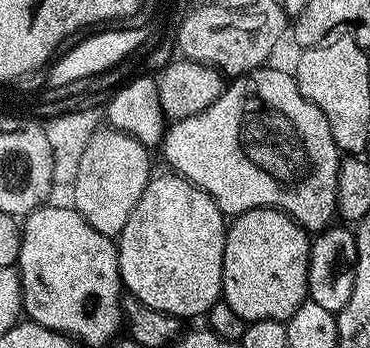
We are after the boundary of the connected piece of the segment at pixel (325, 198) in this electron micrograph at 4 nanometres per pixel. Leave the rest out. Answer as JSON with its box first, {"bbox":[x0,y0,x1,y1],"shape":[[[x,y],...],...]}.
{"bbox":[159,68,342,235],"shape":[[[269,68],[253,69],[250,73],[243,73],[240,77],[232,78],[224,86],[219,99],[215,99],[215,103],[211,103],[211,107],[207,107],[207,111],[199,111],[199,115],[191,115],[182,121],[172,122],[164,130],[163,140],[159,149],[160,152],[165,152],[165,161],[169,164],[166,166],[176,173],[177,176],[186,177],[192,185],[198,185],[217,204],[221,213],[236,215],[238,213],[246,213],[252,209],[280,209],[294,223],[300,225],[306,233],[316,235],[321,230],[330,228],[338,216],[337,172],[341,166],[342,158],[339,156],[335,139],[331,135],[331,127],[327,127],[327,115],[323,115],[323,111],[319,111],[319,107],[315,107],[315,103],[311,103],[301,94],[297,86],[296,76],[292,72],[284,73],[281,69]]]}

